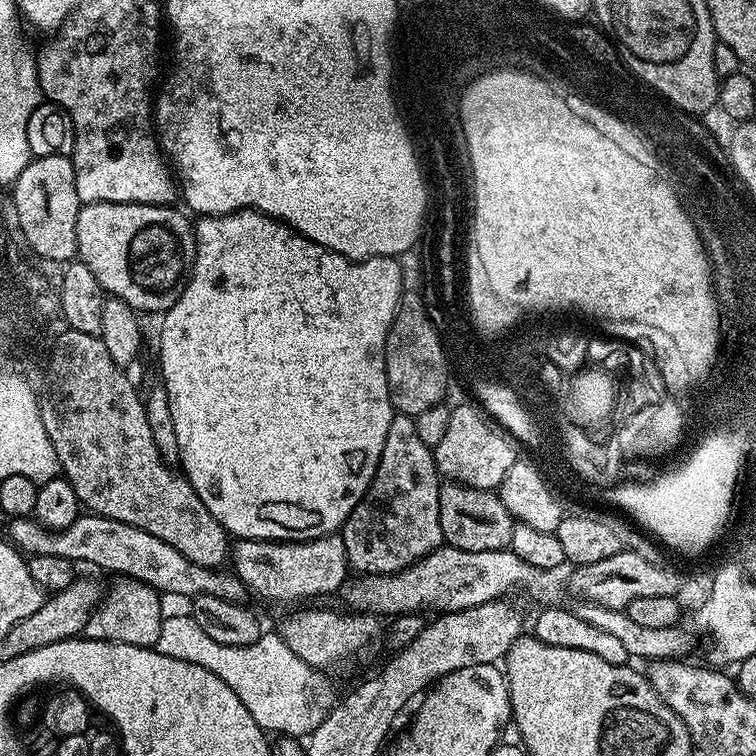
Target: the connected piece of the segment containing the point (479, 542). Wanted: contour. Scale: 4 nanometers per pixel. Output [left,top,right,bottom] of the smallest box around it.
[440,482,512,552]

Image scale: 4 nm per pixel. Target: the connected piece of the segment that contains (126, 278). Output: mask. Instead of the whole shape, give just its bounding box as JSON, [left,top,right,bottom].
[76,202,196,314]

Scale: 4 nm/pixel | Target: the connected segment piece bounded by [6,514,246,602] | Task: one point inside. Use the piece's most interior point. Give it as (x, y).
(113, 546)

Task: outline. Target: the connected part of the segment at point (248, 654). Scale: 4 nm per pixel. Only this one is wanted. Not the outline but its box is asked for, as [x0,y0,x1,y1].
[154,614,334,738]

